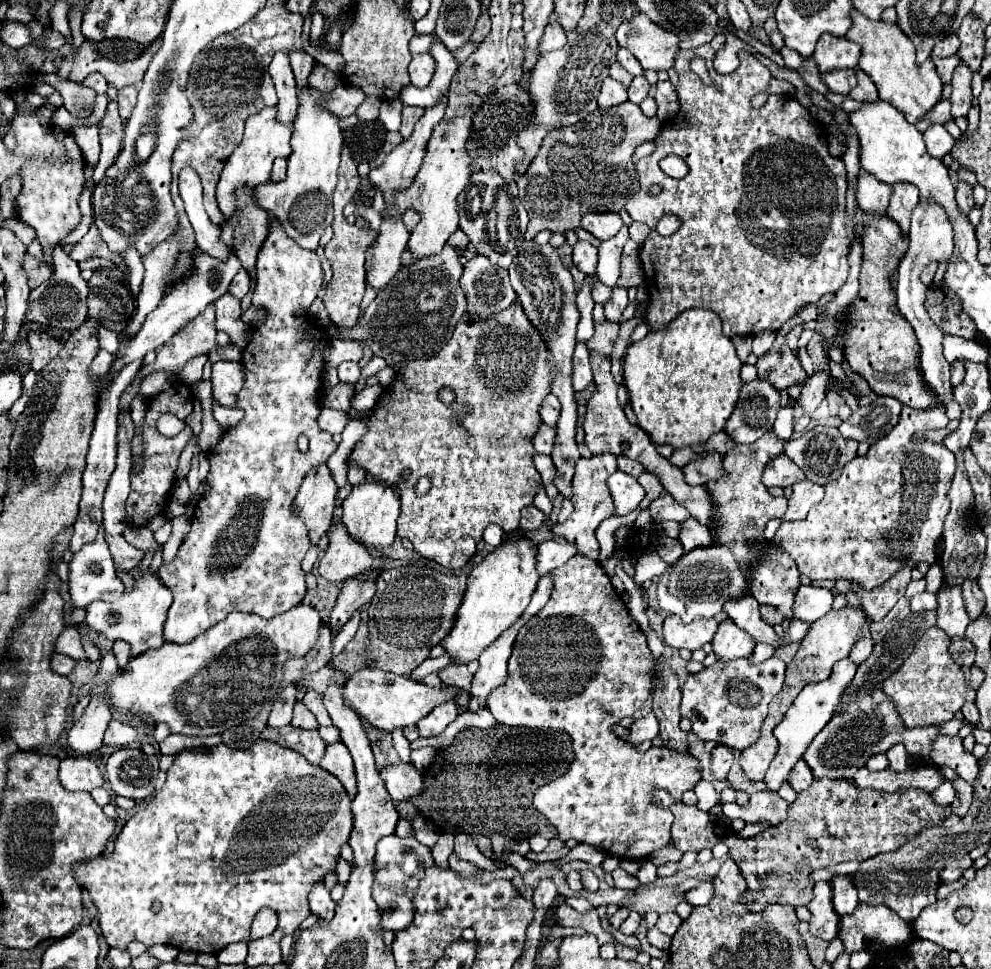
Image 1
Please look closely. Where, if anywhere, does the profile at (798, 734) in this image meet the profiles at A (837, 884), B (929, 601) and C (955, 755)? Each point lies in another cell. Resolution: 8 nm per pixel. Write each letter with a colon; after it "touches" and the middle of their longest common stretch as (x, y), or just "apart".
A: apart
B: apart
C: apart

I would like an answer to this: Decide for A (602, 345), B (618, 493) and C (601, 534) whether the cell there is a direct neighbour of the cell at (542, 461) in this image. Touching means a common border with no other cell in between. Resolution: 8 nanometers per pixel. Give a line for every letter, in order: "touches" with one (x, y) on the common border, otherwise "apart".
A: apart
B: apart
C: apart

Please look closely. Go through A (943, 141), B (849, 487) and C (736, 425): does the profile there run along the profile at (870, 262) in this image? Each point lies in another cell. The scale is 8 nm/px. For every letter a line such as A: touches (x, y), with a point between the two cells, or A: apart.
A: apart
B: touches (922, 409)
C: apart

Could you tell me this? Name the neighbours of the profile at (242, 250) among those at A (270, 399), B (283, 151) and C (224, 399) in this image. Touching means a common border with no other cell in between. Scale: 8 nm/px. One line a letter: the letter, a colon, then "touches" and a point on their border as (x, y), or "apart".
A: touches (259, 251)
B: touches (237, 196)
C: apart

